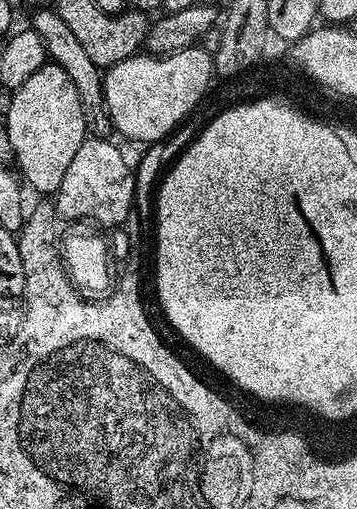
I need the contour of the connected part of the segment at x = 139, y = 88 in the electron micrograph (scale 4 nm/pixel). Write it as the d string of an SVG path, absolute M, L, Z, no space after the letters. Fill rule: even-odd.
M201 47L165 55L135 55L111 65L102 79L111 126L130 141L163 141L185 122L182 120L197 107L215 77L213 56Z

